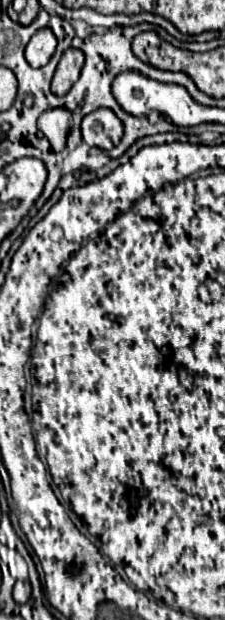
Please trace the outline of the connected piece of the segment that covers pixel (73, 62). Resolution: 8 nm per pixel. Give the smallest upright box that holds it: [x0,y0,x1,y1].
[51,48,83,96]

